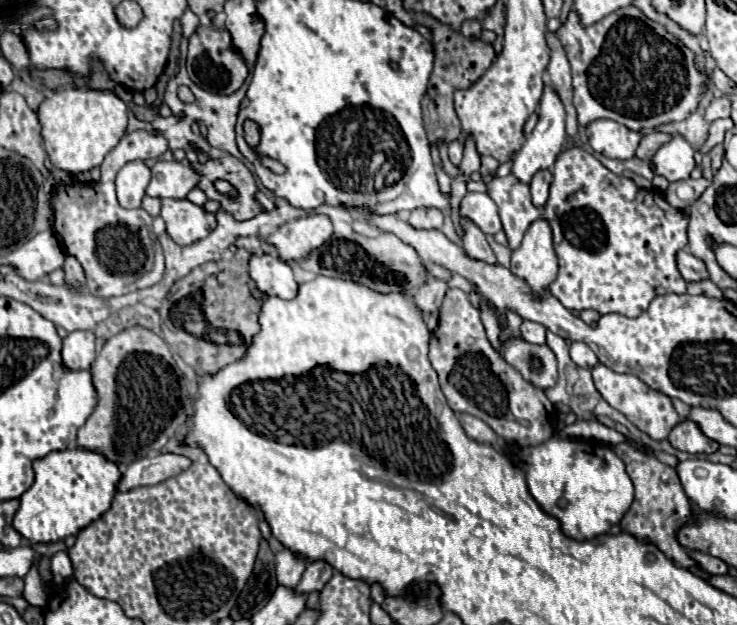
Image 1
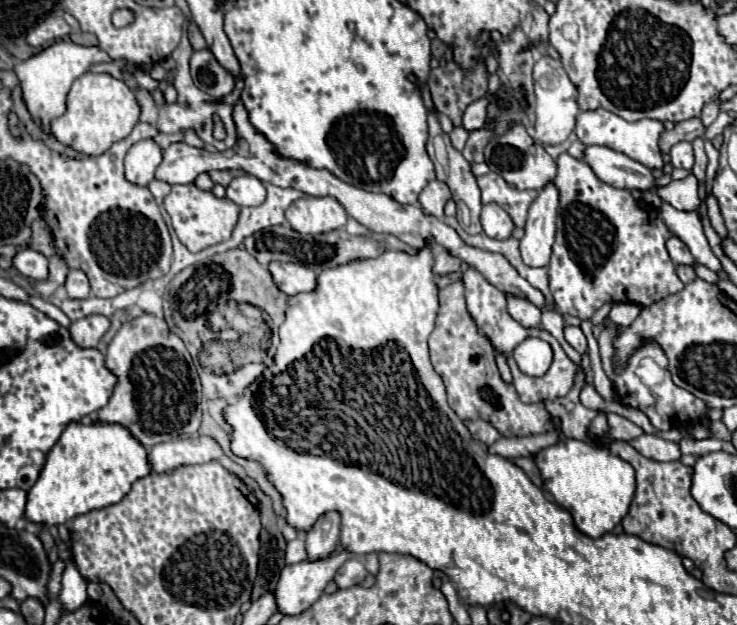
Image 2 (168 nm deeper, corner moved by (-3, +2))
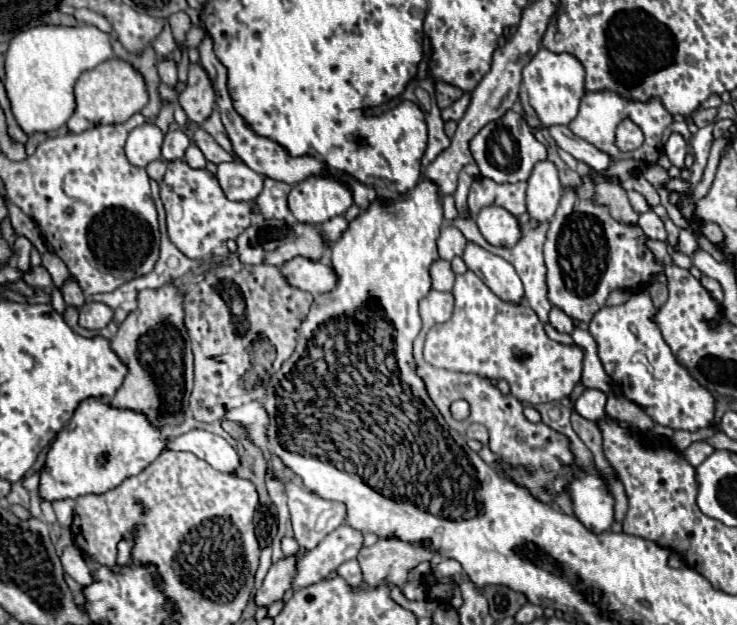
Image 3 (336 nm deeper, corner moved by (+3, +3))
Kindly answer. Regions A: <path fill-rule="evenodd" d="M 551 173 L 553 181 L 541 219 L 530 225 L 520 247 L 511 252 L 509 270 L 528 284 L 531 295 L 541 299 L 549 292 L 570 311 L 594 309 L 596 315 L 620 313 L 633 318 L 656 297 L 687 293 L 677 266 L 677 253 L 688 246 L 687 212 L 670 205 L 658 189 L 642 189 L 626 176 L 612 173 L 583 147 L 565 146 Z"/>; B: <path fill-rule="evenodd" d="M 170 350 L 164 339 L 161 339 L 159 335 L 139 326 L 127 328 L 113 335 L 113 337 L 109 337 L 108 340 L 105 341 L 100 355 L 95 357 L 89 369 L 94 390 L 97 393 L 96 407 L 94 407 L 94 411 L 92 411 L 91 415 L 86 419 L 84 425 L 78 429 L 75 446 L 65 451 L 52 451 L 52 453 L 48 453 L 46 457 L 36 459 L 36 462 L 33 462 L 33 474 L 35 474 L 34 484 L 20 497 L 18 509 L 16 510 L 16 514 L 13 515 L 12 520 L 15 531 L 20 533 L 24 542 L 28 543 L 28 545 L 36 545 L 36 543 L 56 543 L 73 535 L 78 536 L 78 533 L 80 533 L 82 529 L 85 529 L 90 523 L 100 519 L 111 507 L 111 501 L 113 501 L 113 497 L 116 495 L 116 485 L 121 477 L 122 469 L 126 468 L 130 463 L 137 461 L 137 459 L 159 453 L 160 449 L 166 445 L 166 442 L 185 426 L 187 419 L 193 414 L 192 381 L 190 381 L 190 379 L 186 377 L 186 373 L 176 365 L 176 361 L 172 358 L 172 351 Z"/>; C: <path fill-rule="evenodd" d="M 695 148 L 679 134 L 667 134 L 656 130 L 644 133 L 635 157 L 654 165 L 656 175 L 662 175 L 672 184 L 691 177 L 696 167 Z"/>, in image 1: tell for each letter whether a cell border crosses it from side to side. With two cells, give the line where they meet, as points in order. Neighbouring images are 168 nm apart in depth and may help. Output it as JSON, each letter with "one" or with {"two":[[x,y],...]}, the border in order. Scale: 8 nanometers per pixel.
{"A":{"two":[[541,218],[550,228],[552,247],[557,259],[556,276],[547,287],[548,291]]},"B":{"two":[[74,447],[99,452],[121,469]]},"C":{"two":[[671,134],[653,153],[651,161]]}}

